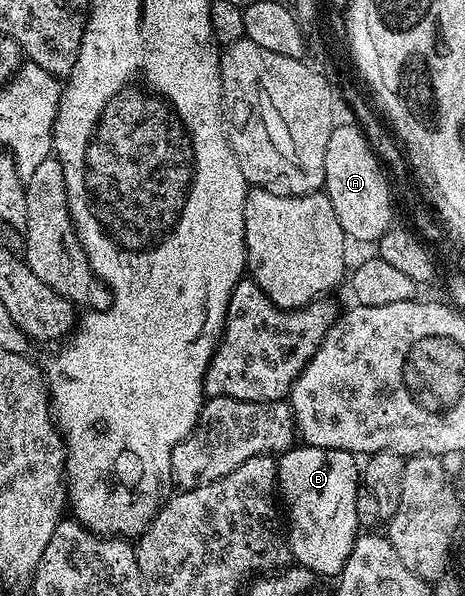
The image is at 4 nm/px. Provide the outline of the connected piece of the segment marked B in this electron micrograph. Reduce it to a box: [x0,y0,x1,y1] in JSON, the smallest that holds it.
[277,444,361,576]

